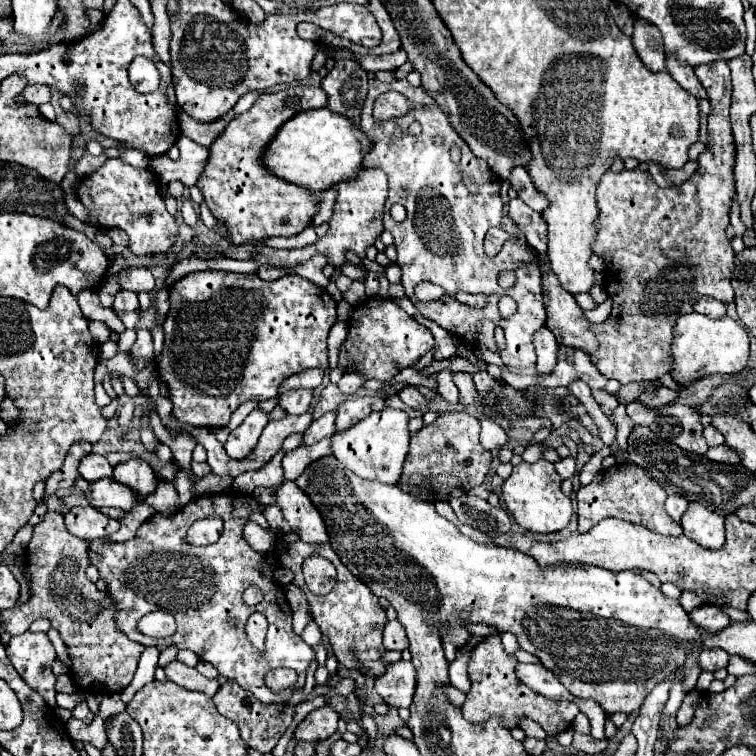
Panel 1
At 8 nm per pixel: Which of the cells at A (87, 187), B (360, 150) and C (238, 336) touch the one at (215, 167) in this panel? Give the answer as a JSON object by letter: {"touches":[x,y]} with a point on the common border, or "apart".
{"A":"apart","B":{"touches":[272,140]},"C":"apart"}

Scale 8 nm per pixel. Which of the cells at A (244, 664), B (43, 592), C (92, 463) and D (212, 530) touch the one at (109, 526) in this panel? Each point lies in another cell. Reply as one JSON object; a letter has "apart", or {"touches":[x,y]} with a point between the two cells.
{"A":{"touches":[99,538]},"B":{"touches":[73,533]},"C":"apart","D":"apart"}

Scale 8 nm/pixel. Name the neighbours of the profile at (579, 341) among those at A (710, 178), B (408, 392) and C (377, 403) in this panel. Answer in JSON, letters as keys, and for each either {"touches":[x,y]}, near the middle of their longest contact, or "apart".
{"A":{"touches":[597,340]},"B":"apart","C":"apart"}

